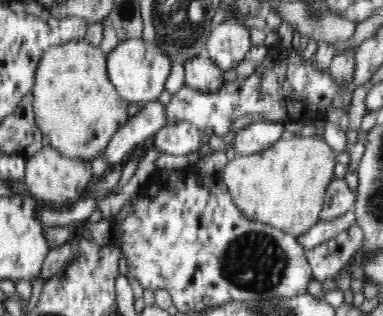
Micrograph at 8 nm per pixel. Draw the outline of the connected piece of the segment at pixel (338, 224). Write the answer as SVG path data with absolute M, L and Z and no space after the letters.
M353 209L332 221L320 219L318 223L315 223L315 225L311 227L310 231L306 234L296 236L296 239L303 244L304 250L311 250L313 247L342 233L347 227L355 223L355 219L356 214L354 214Z

